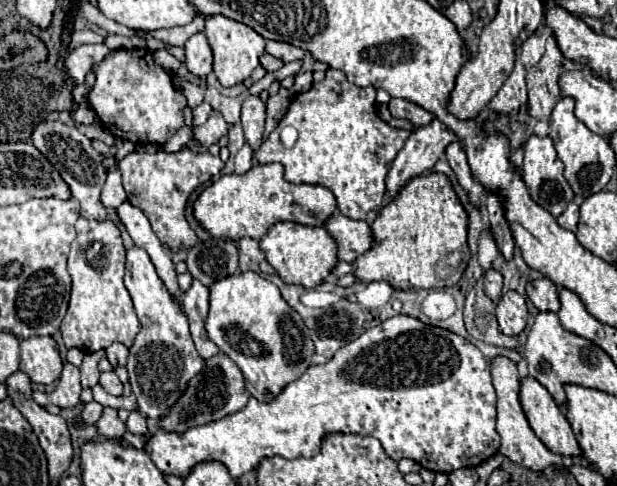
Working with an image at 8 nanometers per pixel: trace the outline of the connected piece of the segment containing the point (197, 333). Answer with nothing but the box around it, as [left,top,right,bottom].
[182,280,220,360]

